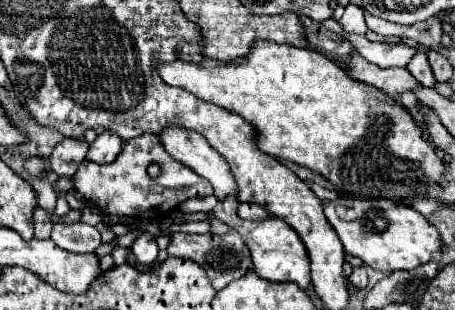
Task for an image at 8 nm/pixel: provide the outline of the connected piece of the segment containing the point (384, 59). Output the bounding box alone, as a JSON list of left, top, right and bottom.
[322,19,416,67]

